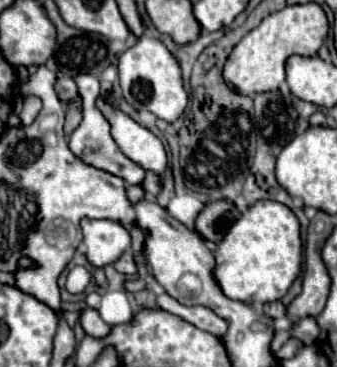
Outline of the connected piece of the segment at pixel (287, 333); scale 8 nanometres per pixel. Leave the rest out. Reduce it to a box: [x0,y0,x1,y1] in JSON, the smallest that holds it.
[272,316,320,348]

